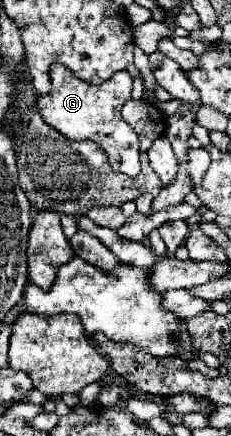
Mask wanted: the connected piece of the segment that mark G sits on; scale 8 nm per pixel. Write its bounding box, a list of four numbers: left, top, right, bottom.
[37,63,141,177]

